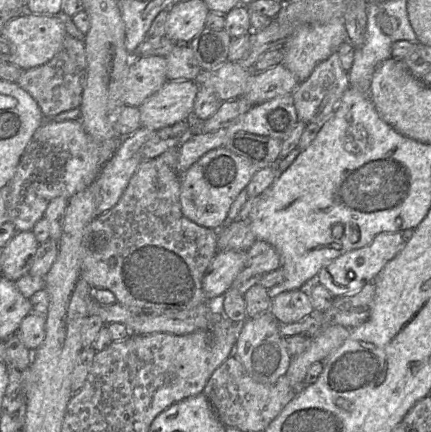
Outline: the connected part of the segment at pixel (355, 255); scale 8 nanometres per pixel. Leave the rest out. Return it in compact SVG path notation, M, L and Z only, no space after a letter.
M400 232L379 233L373 241L358 249L346 252L325 264L318 272L317 282L322 284L334 297L356 293L367 283L374 282L381 269L406 245Z

